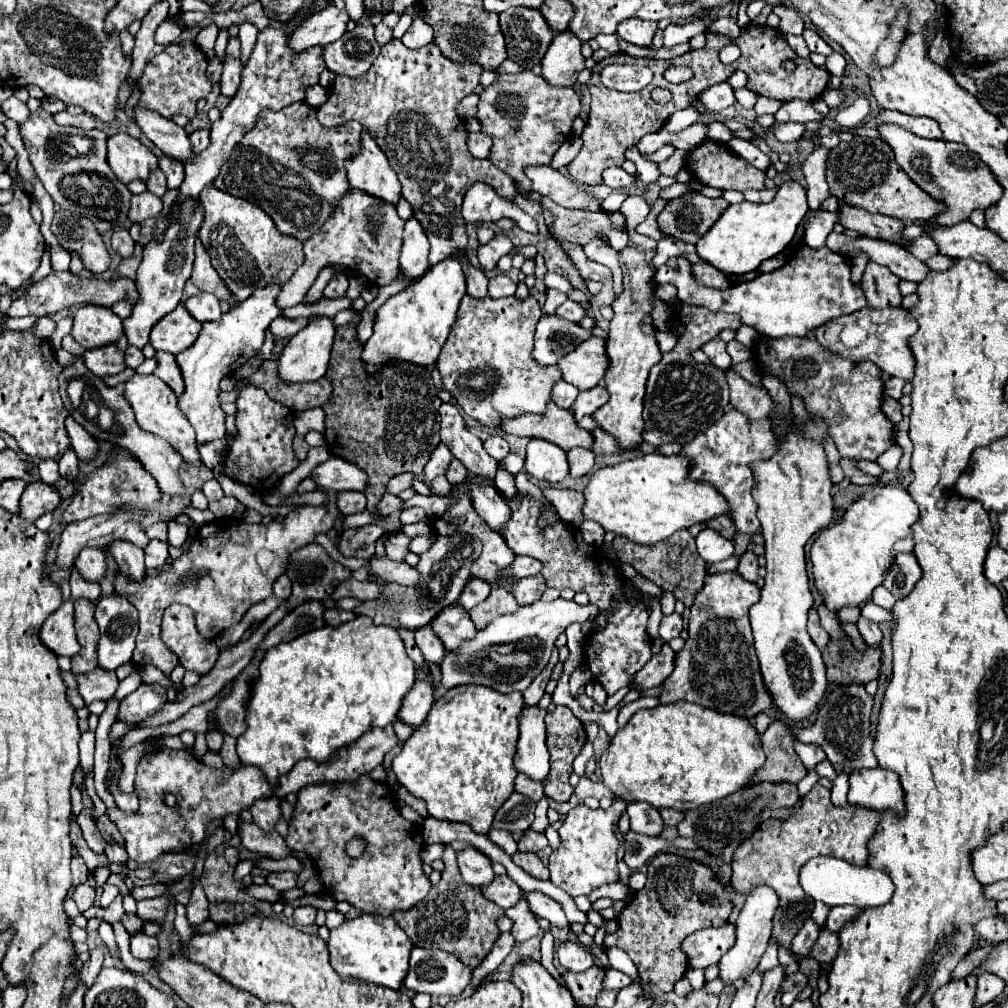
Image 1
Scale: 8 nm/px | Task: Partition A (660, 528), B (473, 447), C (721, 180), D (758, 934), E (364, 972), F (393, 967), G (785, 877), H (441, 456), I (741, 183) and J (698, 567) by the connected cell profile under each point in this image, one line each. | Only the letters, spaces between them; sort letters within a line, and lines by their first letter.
A
B
C I
D
E F
G
H
J

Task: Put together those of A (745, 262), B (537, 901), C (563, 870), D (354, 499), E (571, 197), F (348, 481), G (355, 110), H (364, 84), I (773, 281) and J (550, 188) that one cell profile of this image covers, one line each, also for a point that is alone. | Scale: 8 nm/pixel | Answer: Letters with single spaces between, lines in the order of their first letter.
A
B
C
D
E J
F
G H
I

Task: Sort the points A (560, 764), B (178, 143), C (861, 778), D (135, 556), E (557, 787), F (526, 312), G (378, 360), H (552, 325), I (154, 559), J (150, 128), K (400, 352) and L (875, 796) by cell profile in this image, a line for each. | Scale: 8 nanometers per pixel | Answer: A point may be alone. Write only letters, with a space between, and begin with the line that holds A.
A E
B J
C L
D
F
G K
H
I

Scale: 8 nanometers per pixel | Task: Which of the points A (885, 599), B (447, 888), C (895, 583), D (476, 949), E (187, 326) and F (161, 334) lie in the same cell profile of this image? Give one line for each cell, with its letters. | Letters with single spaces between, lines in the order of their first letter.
A
B D
C
E F

